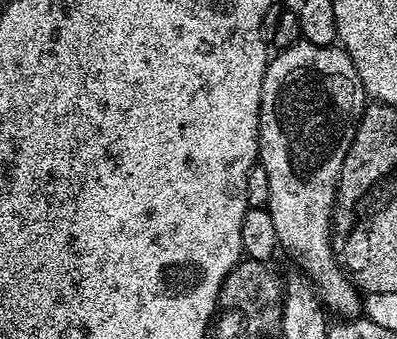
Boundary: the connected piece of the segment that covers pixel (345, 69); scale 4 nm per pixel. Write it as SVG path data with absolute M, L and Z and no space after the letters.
M301 40L292 47L277 50L277 52L269 58L266 66L266 74L264 75L264 83L260 91L260 115L258 116L258 155L260 163L264 167L264 171L268 171L269 193L266 208L270 210L272 223L276 226L279 246L281 246L283 250L291 249L291 251L294 252L294 257L298 260L297 268L314 282L314 287L318 291L323 306L325 306L331 314L342 313L338 315L346 319L361 314L364 309L364 301L360 296L358 286L354 284L346 270L342 268L335 254L332 244L332 218L334 215L334 206L338 199L338 176L344 167L344 159L348 155L350 141L354 138L358 130L358 120L362 118L362 113L365 111L367 104L368 98L366 96L364 83L352 63L352 59L348 56L345 49L341 47L335 47L334 45L313 45L312 43Z

